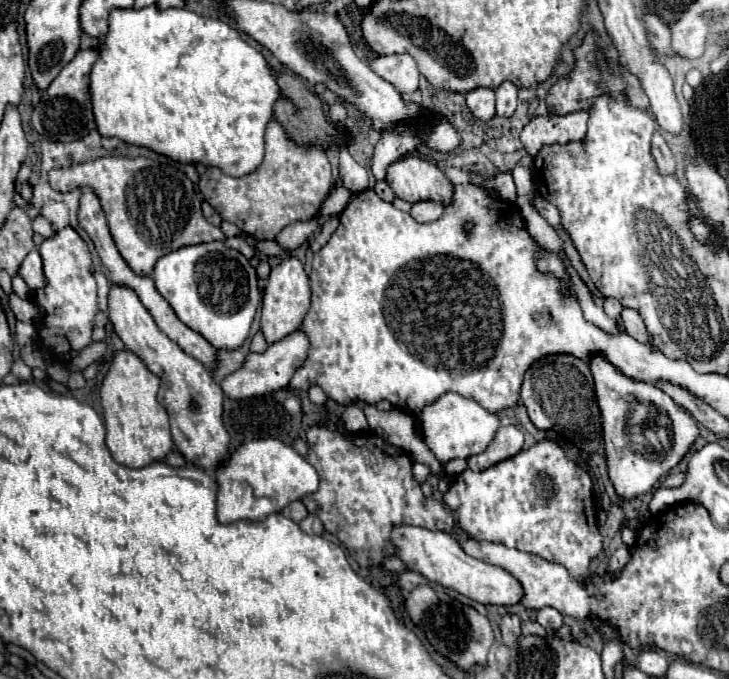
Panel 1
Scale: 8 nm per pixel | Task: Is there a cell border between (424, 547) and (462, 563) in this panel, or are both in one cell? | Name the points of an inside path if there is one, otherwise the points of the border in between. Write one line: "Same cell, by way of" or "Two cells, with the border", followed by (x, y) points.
Same cell, by way of (443, 555)

